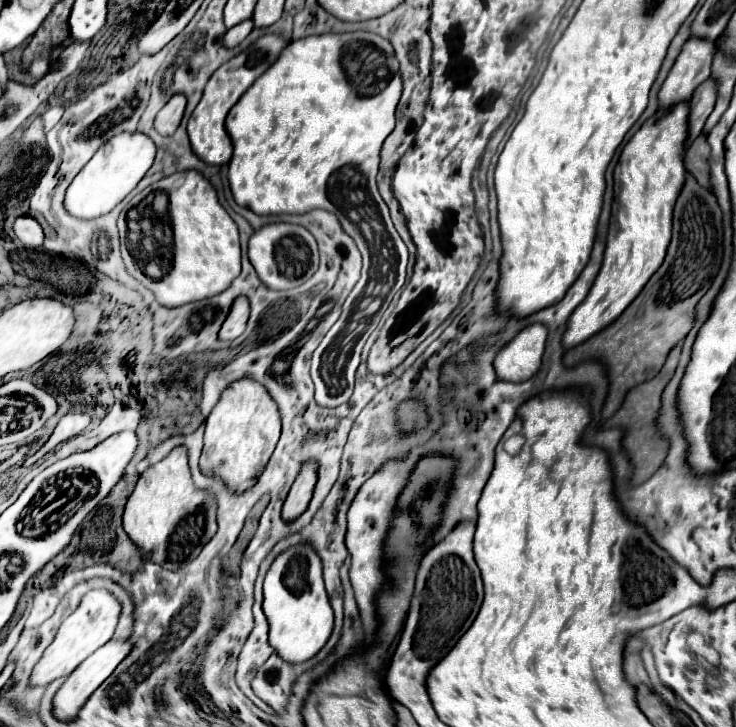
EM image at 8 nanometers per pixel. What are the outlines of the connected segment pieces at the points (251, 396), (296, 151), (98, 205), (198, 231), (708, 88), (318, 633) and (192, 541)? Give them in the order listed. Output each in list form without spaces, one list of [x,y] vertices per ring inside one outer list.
[[[257,380],[231,382],[215,404],[205,426],[205,446],[201,454],[201,470],[219,474],[225,484],[237,492],[251,488],[271,458],[281,432],[281,416],[277,402],[269,390]]]
[[[347,32],[347,34],[309,36],[309,38],[293,40],[289,44],[289,48],[283,50],[283,56],[279,56],[279,60],[263,76],[259,76],[259,80],[255,80],[255,84],[229,110],[227,122],[225,122],[225,128],[231,134],[231,140],[233,140],[233,146],[235,146],[233,158],[229,162],[229,182],[231,182],[231,192],[233,192],[235,202],[239,206],[249,208],[255,214],[263,214],[263,216],[265,214],[307,214],[307,212],[311,212],[315,208],[333,212],[337,216],[337,220],[341,222],[341,226],[345,228],[345,232],[351,234],[351,238],[355,240],[363,260],[391,260],[391,264],[387,264],[387,272],[375,272],[375,266],[363,266],[363,270],[361,270],[359,284],[375,284],[375,288],[383,288],[383,296],[395,296],[395,292],[403,286],[405,268],[407,268],[407,260],[409,260],[407,246],[403,244],[397,230],[393,228],[387,204],[379,196],[377,184],[375,184],[375,178],[377,178],[377,172],[379,172],[379,152],[381,152],[381,146],[383,146],[385,138],[395,128],[395,106],[397,106],[397,102],[401,98],[401,90],[403,90],[403,82],[401,82],[399,60],[395,58],[391,42],[381,38],[379,34],[373,34],[373,32]]]
[[[121,132],[109,138],[67,188],[65,194],[67,212],[83,220],[91,220],[111,212],[153,166],[155,152],[157,152],[155,142],[141,132]]]
[[[185,170],[175,172],[147,188],[147,192],[155,190],[163,190],[169,196],[173,232],[172,262],[171,269],[161,280],[143,276],[145,286],[155,292],[163,306],[205,300],[223,292],[239,276],[241,248],[237,224],[219,204],[215,188],[201,172]]]
[[[707,78],[703,84],[699,84],[699,88],[695,88],[689,104],[691,104],[691,114],[689,114],[689,140],[687,144],[691,144],[703,130],[705,120],[709,118],[709,114],[715,108],[715,100],[717,100],[717,82],[713,78]]]
[[[309,544],[291,546],[281,552],[263,582],[263,612],[269,622],[269,642],[287,662],[305,662],[315,656],[333,630],[333,610],[327,606],[321,558]]]
[[[177,446],[161,462],[141,472],[123,514],[123,528],[133,544],[149,552],[151,560],[167,570],[179,570],[187,564],[217,532],[217,500],[193,484],[187,458],[187,448]]]

